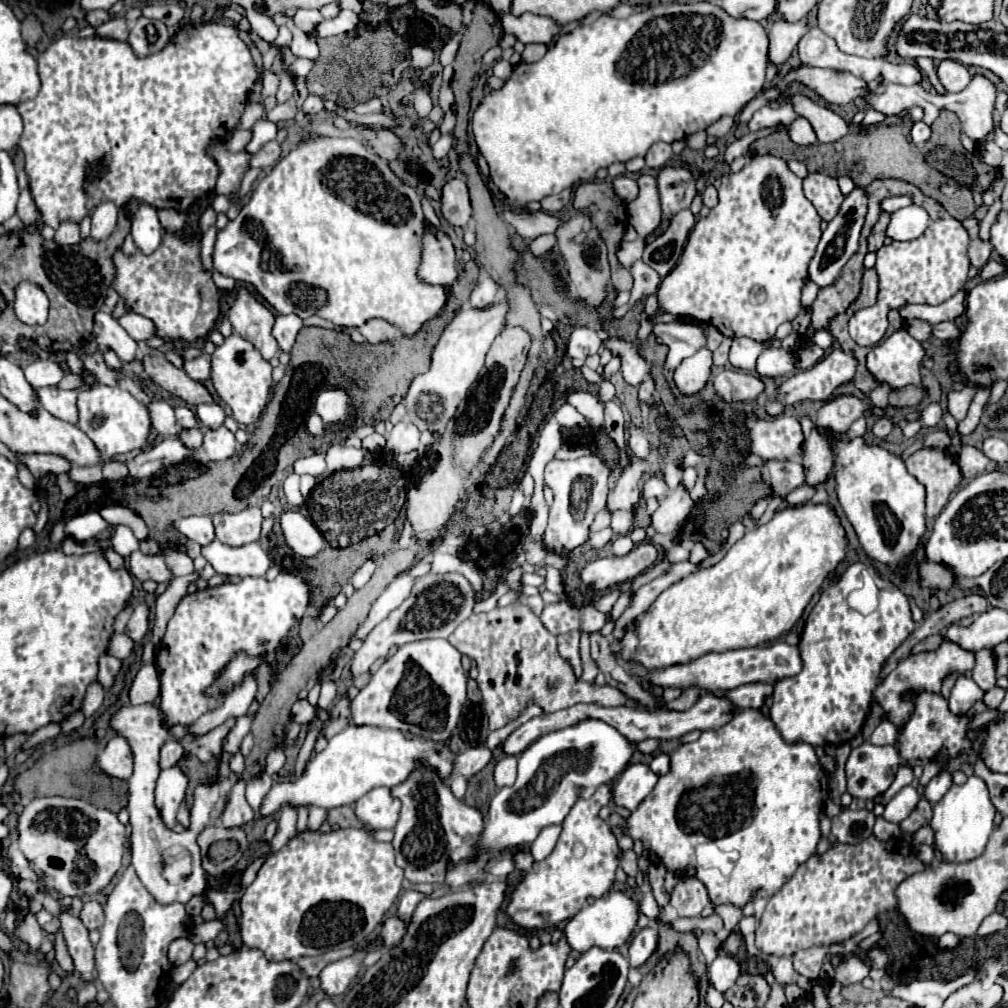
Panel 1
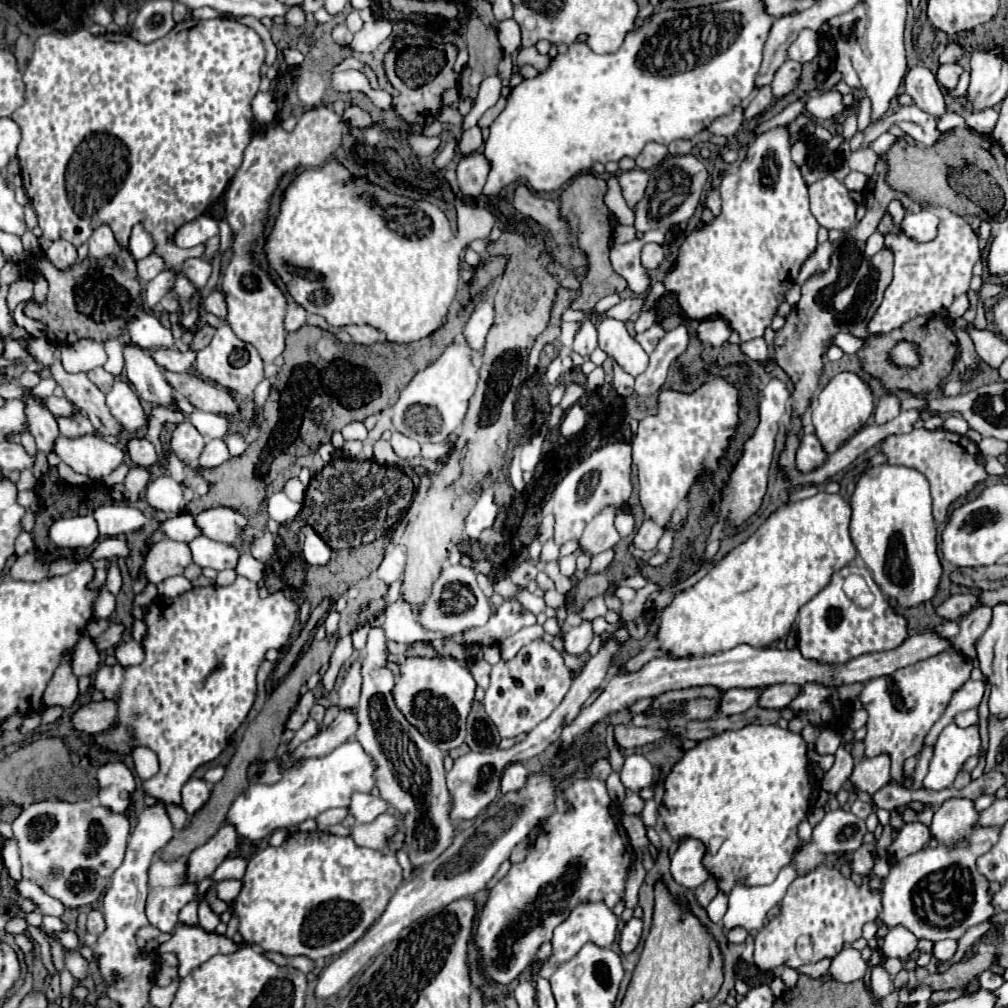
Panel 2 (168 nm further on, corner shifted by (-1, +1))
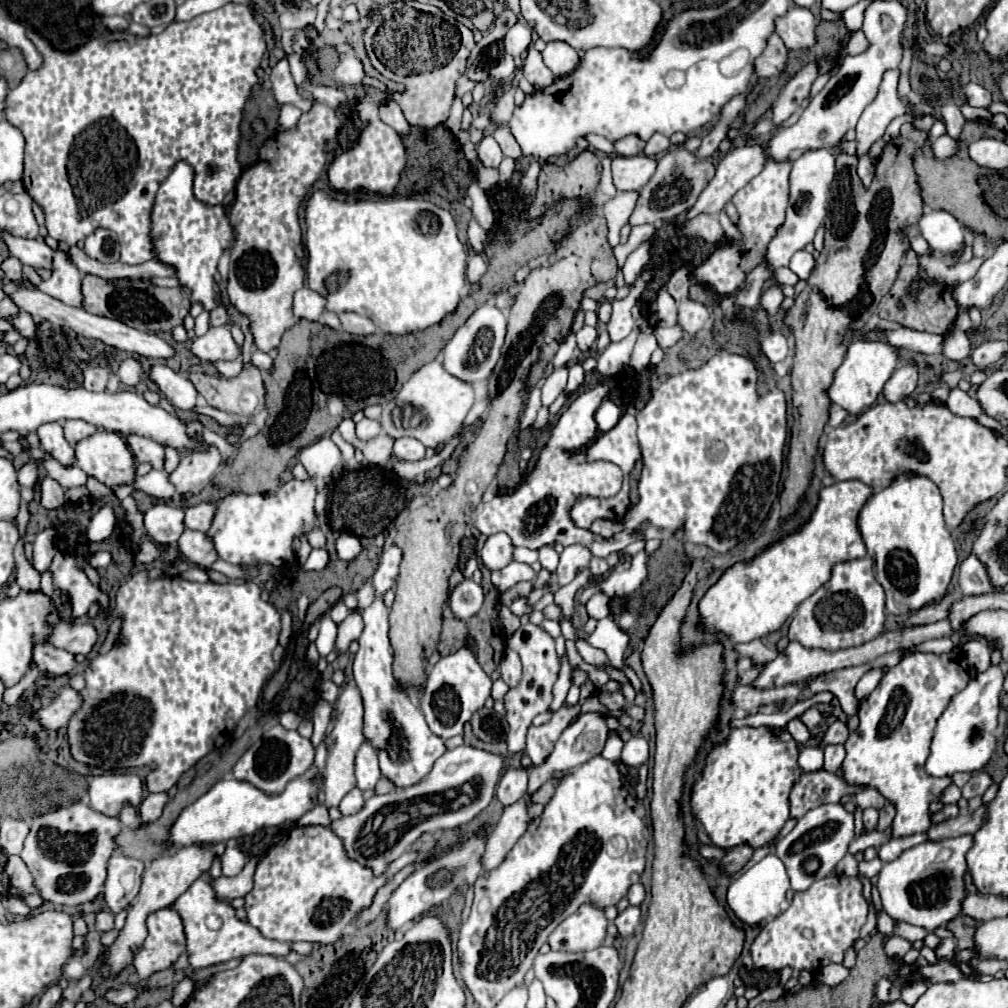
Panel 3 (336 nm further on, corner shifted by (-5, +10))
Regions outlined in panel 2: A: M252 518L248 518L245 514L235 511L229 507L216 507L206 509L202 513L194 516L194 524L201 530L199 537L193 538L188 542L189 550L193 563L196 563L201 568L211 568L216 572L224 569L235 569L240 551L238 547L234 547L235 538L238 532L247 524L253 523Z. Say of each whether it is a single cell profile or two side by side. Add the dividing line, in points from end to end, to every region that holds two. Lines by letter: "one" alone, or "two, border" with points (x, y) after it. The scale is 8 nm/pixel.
A: two, border (202, 534), (210, 539), (232, 545)

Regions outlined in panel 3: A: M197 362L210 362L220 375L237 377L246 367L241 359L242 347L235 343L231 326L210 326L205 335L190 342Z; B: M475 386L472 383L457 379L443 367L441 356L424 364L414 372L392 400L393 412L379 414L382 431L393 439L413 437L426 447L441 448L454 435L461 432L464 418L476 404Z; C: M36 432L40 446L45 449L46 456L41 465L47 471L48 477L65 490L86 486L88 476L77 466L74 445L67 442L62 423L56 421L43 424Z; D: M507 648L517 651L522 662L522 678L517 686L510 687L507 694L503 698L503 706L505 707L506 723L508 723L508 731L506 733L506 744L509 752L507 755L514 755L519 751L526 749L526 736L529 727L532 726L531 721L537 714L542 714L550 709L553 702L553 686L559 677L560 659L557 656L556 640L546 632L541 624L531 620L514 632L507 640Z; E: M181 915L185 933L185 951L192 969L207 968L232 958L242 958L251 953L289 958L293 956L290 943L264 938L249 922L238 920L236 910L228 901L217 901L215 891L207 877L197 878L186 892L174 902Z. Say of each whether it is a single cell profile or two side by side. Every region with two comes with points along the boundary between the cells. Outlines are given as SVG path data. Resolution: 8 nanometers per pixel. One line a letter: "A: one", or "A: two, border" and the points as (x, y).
A: two, border (240, 358), (230, 361), (216, 361), (212, 364)
B: one
C: two, border (46, 455), (49, 454), (66, 466), (73, 462), (75, 463)
D: one
E: one

